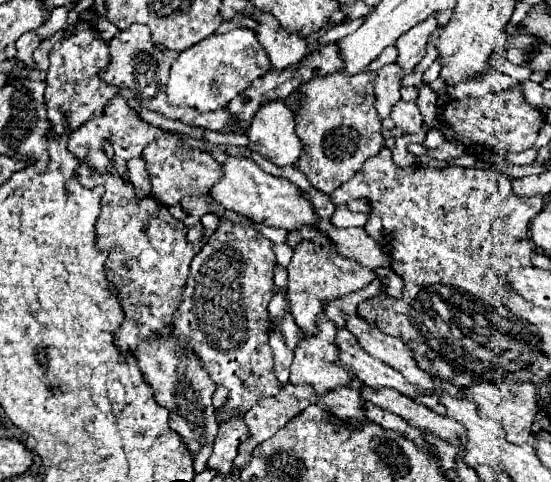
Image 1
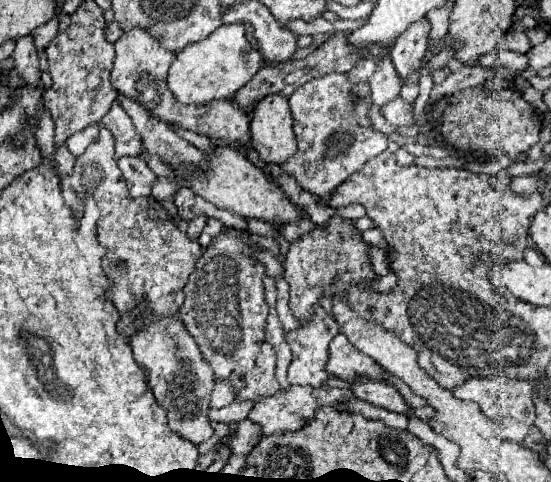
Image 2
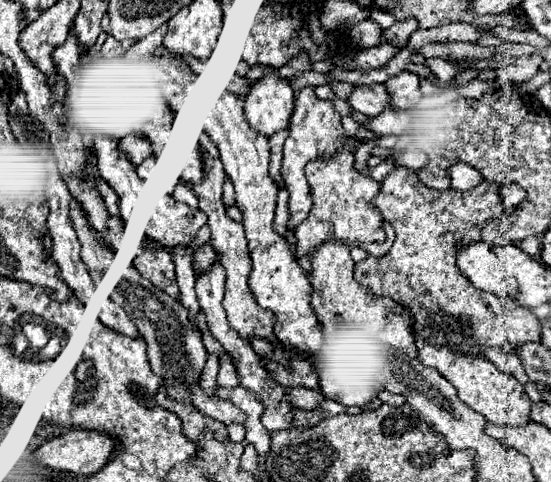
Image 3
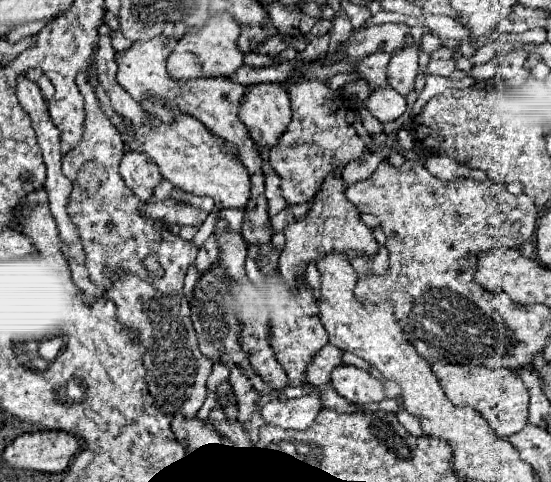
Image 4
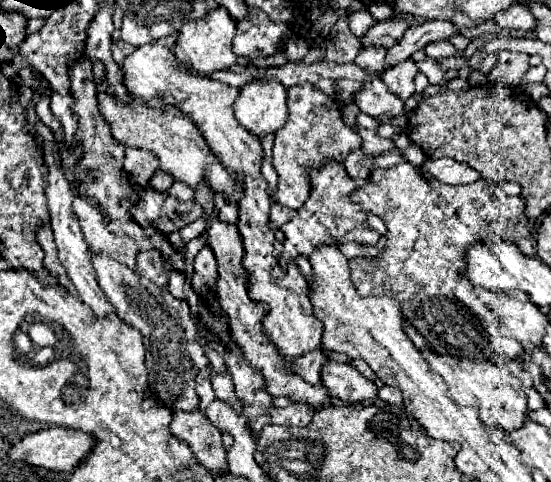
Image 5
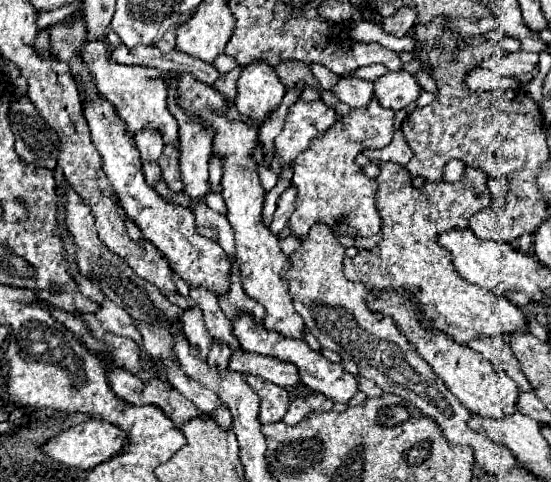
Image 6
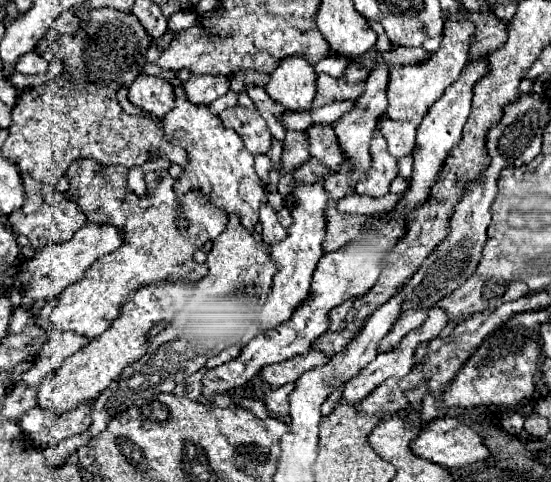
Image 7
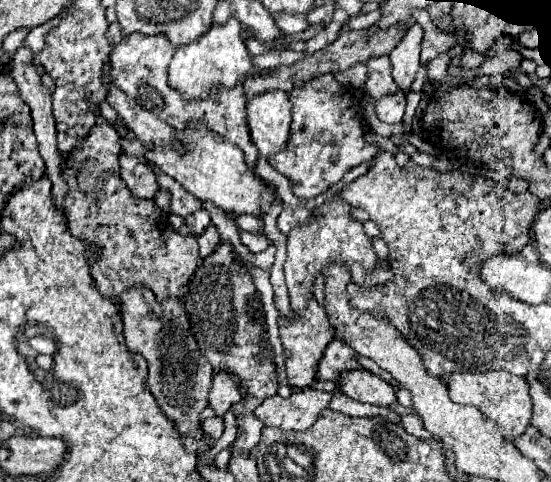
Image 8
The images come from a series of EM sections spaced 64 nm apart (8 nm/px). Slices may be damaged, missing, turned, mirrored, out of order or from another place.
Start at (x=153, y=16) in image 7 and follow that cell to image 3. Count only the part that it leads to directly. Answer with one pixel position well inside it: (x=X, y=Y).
(x=400, y=32)

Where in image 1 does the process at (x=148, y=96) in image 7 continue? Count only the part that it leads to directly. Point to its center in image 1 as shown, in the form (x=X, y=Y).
(x=411, y=47)

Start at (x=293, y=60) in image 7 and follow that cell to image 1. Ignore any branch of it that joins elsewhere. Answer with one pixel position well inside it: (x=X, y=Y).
(x=272, y=132)

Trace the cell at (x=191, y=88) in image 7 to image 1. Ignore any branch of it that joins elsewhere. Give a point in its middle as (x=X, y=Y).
(x=406, y=114)

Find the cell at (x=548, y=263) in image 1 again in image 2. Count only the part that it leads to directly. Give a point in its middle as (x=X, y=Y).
(x=532, y=257)

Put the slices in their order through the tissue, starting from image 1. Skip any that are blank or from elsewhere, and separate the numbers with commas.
1, 2, 8, 4, 5, 3, 6, 7

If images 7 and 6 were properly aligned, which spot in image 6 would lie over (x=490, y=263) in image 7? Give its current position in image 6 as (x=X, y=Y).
(x=60, y=263)

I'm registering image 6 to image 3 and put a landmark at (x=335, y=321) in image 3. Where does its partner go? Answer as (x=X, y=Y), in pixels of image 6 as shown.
(x=325, y=315)

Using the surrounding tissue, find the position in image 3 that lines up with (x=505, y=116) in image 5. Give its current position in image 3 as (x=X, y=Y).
(x=514, y=121)

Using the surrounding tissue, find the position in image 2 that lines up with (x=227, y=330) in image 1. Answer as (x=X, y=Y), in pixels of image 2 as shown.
(x=227, y=330)

